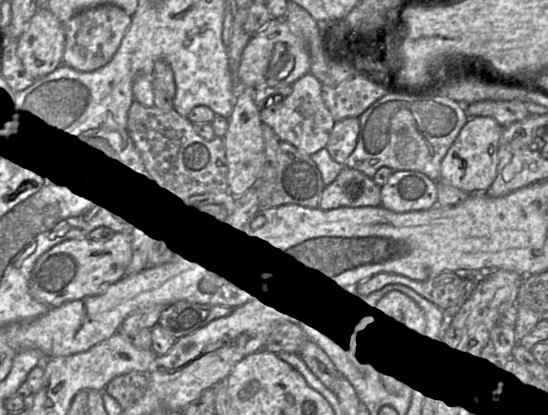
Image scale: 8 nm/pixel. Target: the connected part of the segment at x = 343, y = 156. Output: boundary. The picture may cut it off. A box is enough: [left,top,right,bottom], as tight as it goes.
[325,117,358,165]

